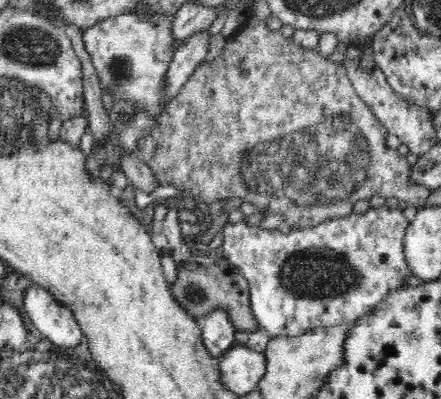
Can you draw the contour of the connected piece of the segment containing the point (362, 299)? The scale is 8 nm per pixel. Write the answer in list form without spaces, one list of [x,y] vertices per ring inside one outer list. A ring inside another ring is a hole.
[[[171,204],[164,220],[161,221],[168,245],[174,248],[172,256],[176,264],[194,262],[200,266],[236,267],[241,276],[248,281],[254,317],[258,319],[262,331],[270,339],[296,337],[328,326],[342,326],[342,324],[352,326],[357,322],[356,320],[374,312],[376,306],[379,306],[388,294],[409,286],[408,278],[415,276],[404,250],[404,242],[411,223],[402,210],[386,204],[378,209],[370,208],[363,214],[353,212],[348,217],[329,219],[319,226],[295,229],[288,234],[278,231],[284,223],[280,214],[266,214],[264,218],[256,218],[255,211],[246,217],[246,222],[225,224],[220,232],[224,238],[223,244],[216,252],[210,252],[206,247],[193,248],[182,239],[177,212],[176,207]]]

